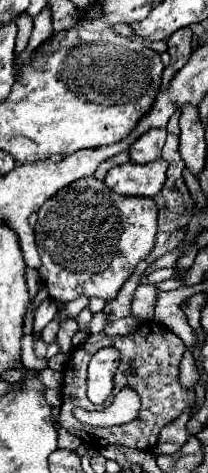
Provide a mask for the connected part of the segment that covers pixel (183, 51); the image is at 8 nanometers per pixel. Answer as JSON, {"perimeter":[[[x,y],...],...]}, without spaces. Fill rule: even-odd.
{"perimeter":[[[184,27],[184,29],[176,31],[176,33],[166,41],[168,53],[170,53],[170,57],[172,57],[172,63],[170,63],[170,65],[164,69],[164,73],[162,73],[162,85],[160,85],[160,89],[166,89],[166,87],[170,85],[170,81],[172,81],[172,77],[178,73],[178,69],[182,69],[182,67],[186,65],[190,53],[192,53],[190,37],[192,37],[192,29],[190,29],[190,27]]]}

